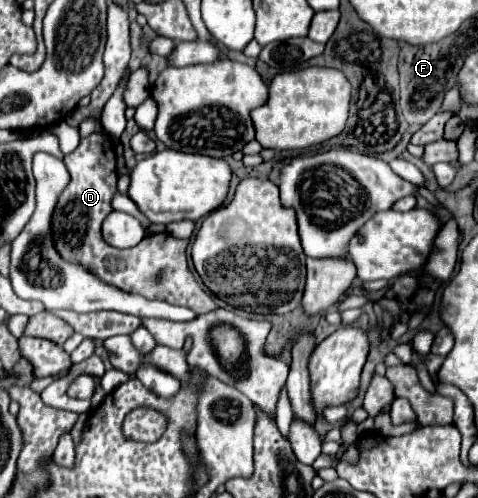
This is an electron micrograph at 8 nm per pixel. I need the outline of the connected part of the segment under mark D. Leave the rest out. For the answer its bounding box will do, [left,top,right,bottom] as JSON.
[52,131,216,313]

